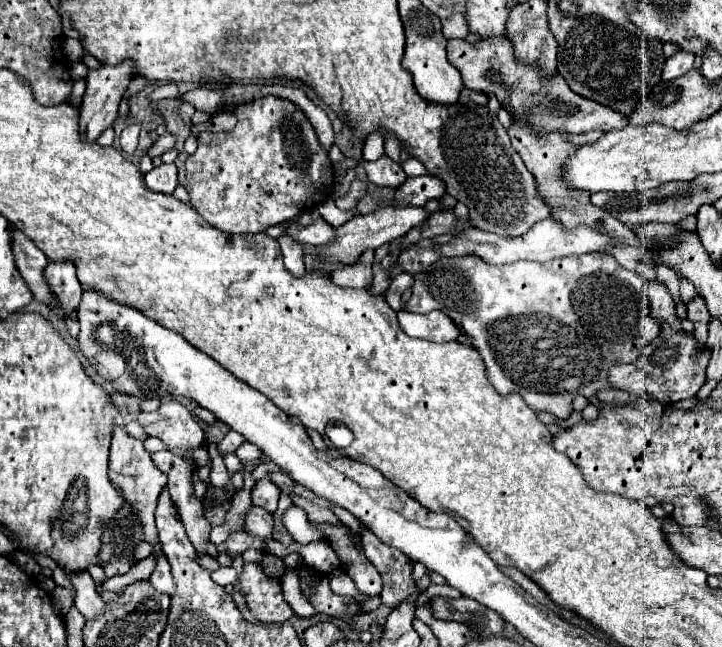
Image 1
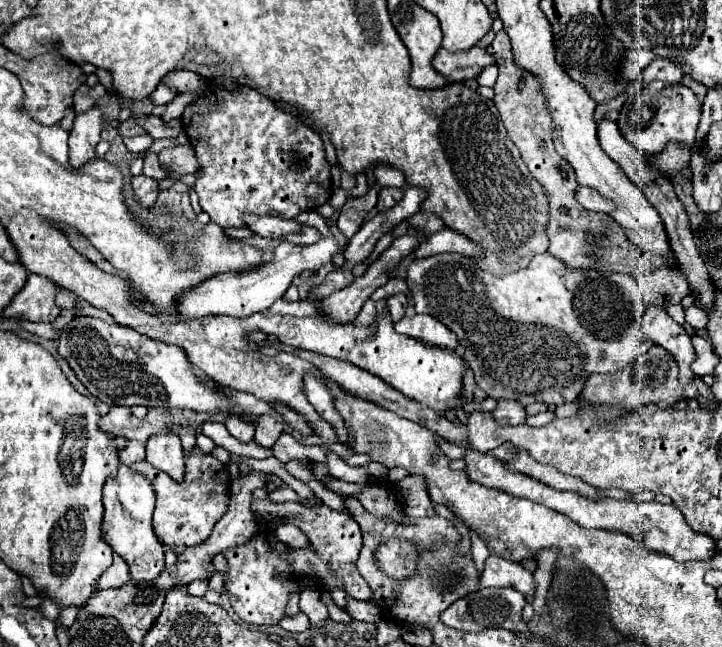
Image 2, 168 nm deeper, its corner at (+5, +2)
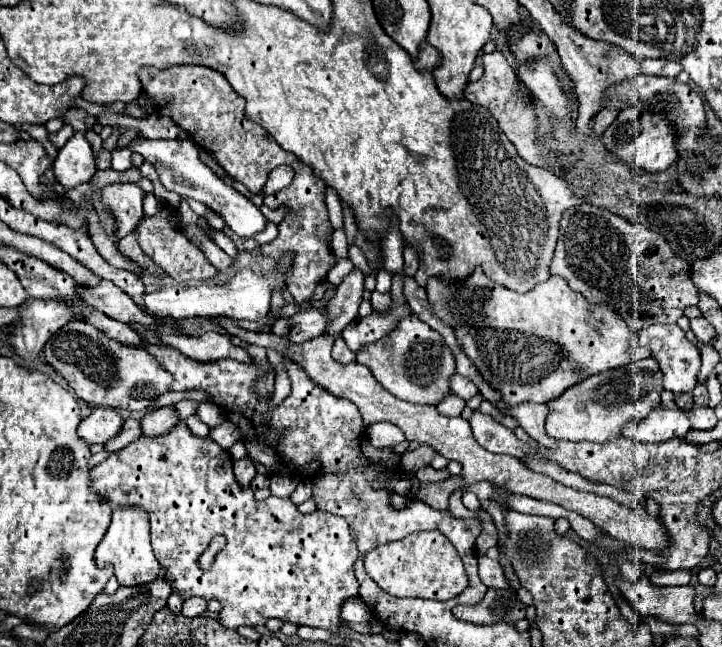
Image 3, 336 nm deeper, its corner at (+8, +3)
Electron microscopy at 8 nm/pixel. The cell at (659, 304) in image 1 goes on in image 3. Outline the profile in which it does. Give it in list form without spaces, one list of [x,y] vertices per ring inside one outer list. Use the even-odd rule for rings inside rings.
[[[653,324],[649,328],[641,328],[637,334],[639,342],[649,348],[651,356],[657,358],[663,370],[663,386],[671,392],[691,392],[697,384],[697,374],[701,368],[699,350],[685,338],[685,332],[677,324]]]

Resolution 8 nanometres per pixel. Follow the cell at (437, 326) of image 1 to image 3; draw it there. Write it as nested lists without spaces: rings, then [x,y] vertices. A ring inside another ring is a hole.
[[[413,314],[401,318],[390,334],[363,346],[357,352],[357,362],[371,368],[373,376],[401,400],[437,404],[443,396],[451,394],[449,376],[455,372],[455,356],[445,346],[441,334]]]

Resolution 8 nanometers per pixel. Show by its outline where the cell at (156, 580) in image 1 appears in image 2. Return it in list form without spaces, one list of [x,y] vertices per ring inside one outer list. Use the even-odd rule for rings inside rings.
[[[120,465],[118,475],[108,479],[104,485],[104,539],[112,545],[112,551],[118,553],[130,567],[130,577],[134,581],[152,581],[164,569],[164,547],[152,531],[152,511],[154,511],[154,487],[142,475],[130,471],[126,465]]]

